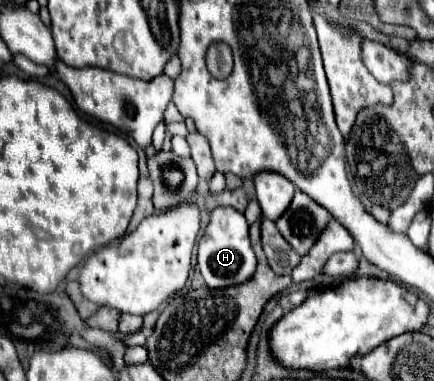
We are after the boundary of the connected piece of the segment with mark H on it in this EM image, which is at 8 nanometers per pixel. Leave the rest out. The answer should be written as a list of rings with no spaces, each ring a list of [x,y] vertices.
[[[217,205],[211,211],[211,219],[205,227],[205,233],[203,233],[201,241],[199,241],[197,265],[201,269],[201,275],[203,275],[205,283],[211,289],[241,285],[255,275],[257,257],[255,257],[255,251],[251,249],[249,223],[247,223],[243,213],[239,213],[233,207],[221,207],[221,205]]]

